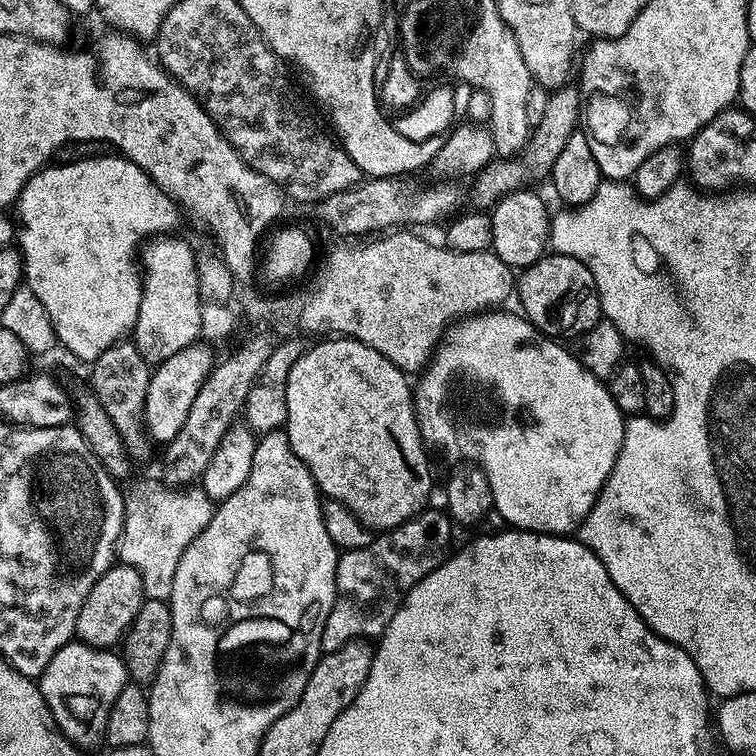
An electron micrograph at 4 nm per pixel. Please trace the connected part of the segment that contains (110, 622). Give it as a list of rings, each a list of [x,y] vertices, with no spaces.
[[[121,562],[113,563],[112,567],[102,574],[102,578],[94,582],[94,590],[86,594],[82,610],[78,610],[75,639],[81,644],[90,645],[91,648],[111,649],[119,645],[145,599],[143,580],[138,570]]]

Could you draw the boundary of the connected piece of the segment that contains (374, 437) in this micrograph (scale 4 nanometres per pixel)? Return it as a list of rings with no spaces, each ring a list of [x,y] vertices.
[[[328,338],[321,344],[305,347],[301,357],[294,363],[293,369],[289,372],[289,380],[286,382],[286,414],[288,415],[286,431],[288,434],[288,444],[294,450],[294,454],[310,470],[314,478],[316,487],[329,500],[336,500],[339,504],[345,504],[361,524],[372,530],[387,530],[396,528],[400,524],[405,524],[412,516],[417,516],[420,512],[425,511],[428,503],[428,495],[434,486],[432,472],[428,469],[428,456],[424,439],[420,437],[420,427],[416,421],[416,406],[414,403],[414,388],[410,383],[409,377],[390,358],[378,354],[370,346],[351,338]]]

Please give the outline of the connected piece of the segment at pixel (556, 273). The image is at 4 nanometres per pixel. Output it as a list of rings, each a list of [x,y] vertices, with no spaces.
[[[545,254],[518,276],[518,296],[523,315],[549,338],[583,337],[602,319],[594,274],[578,258]]]

